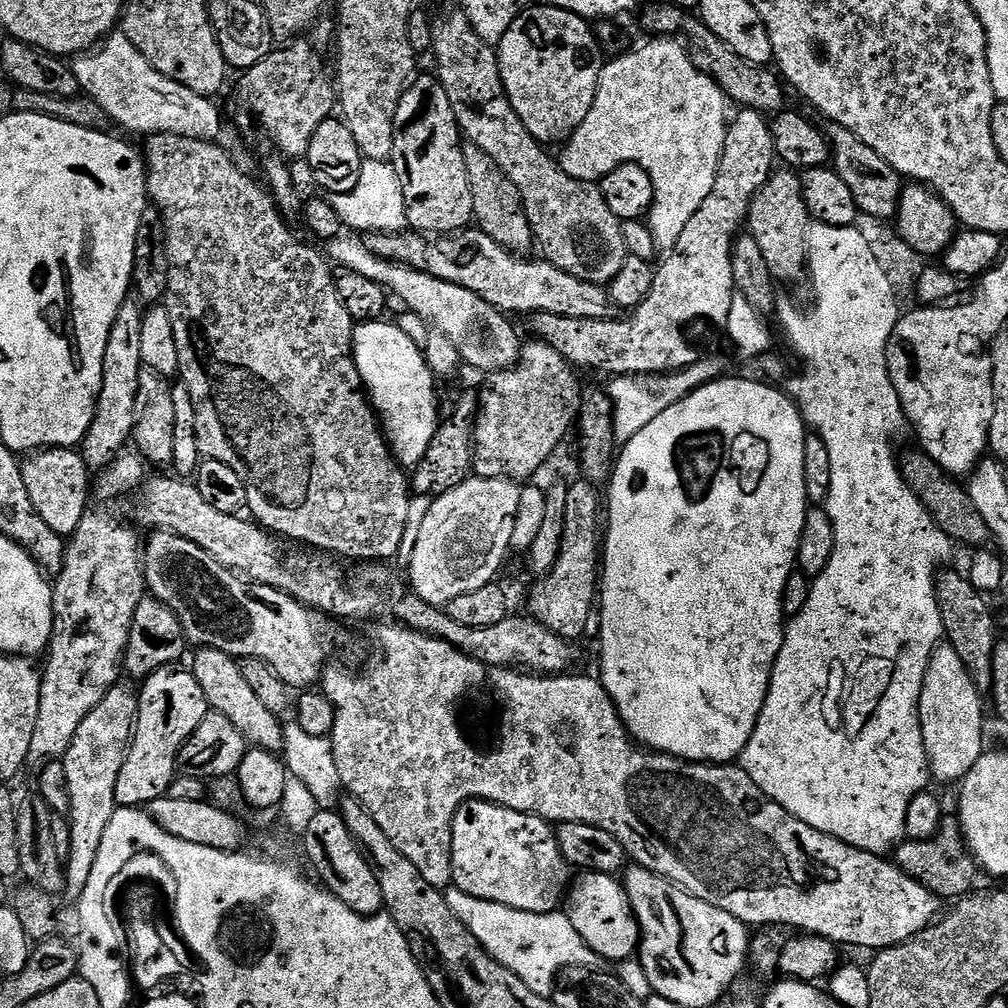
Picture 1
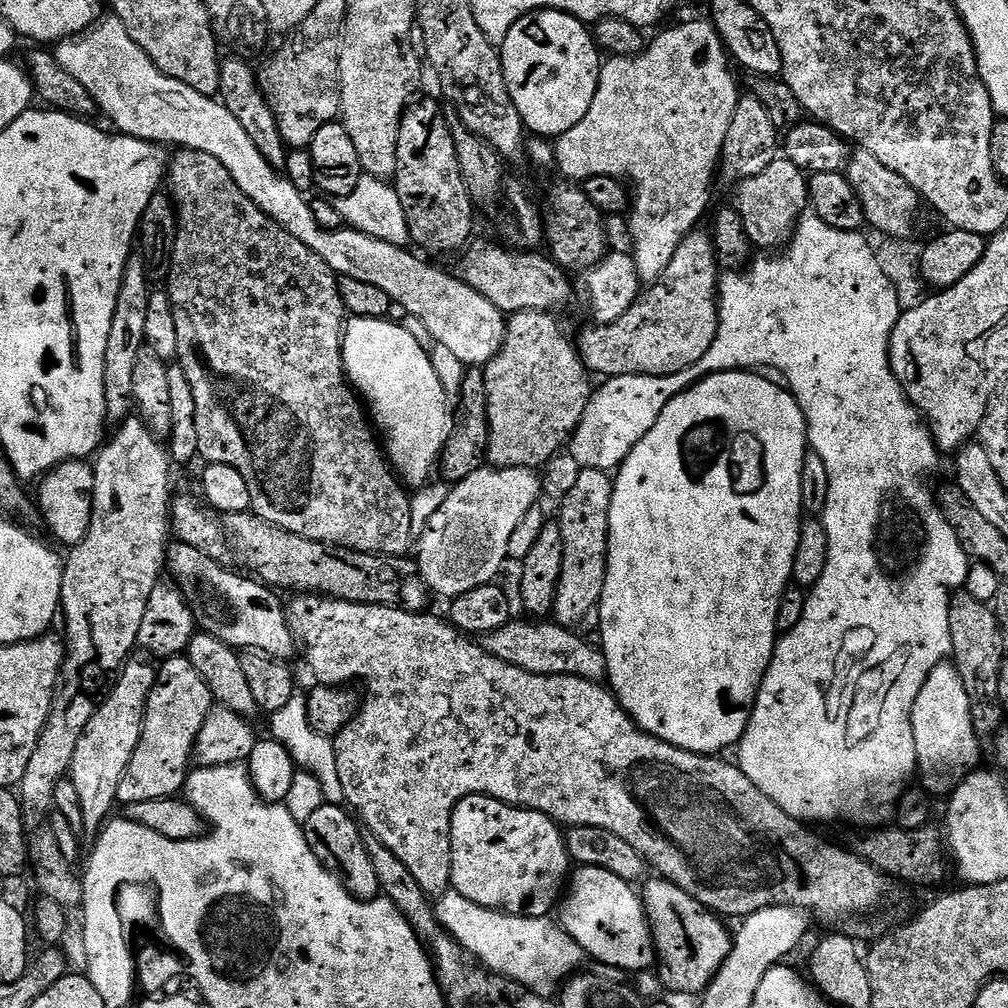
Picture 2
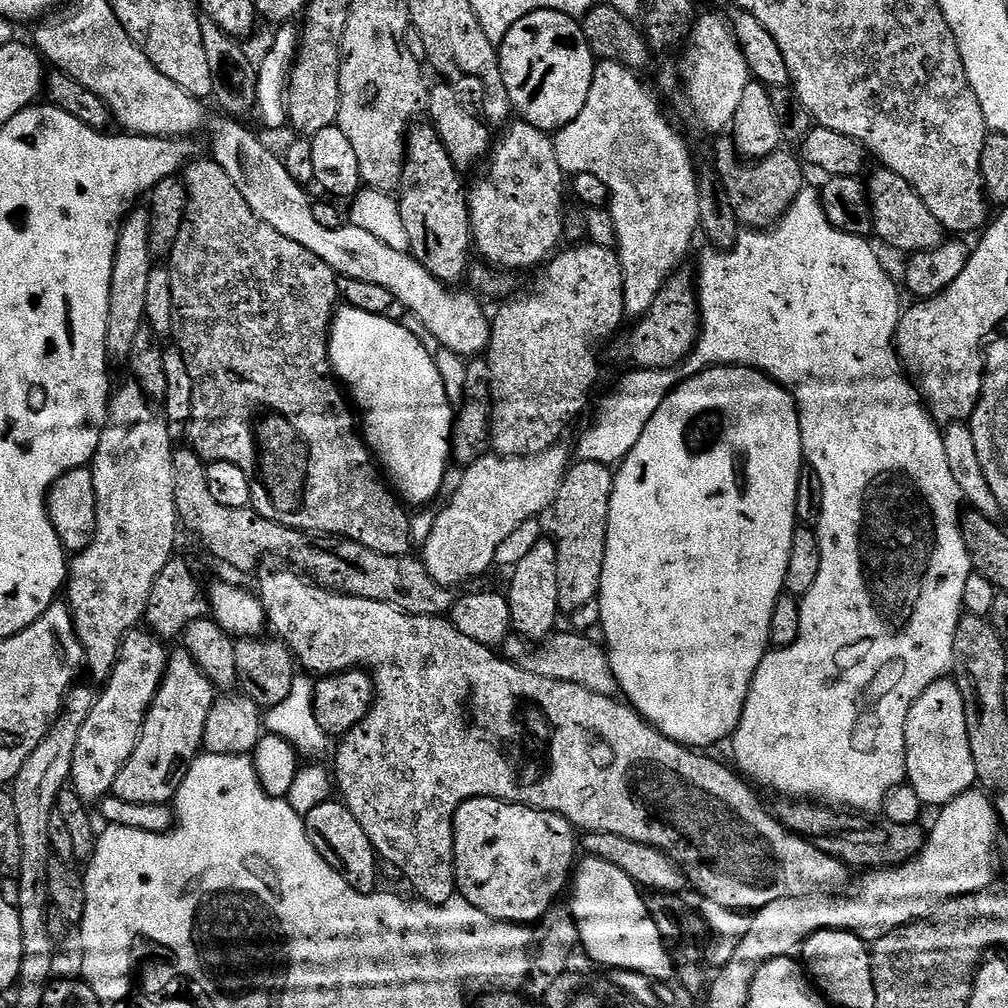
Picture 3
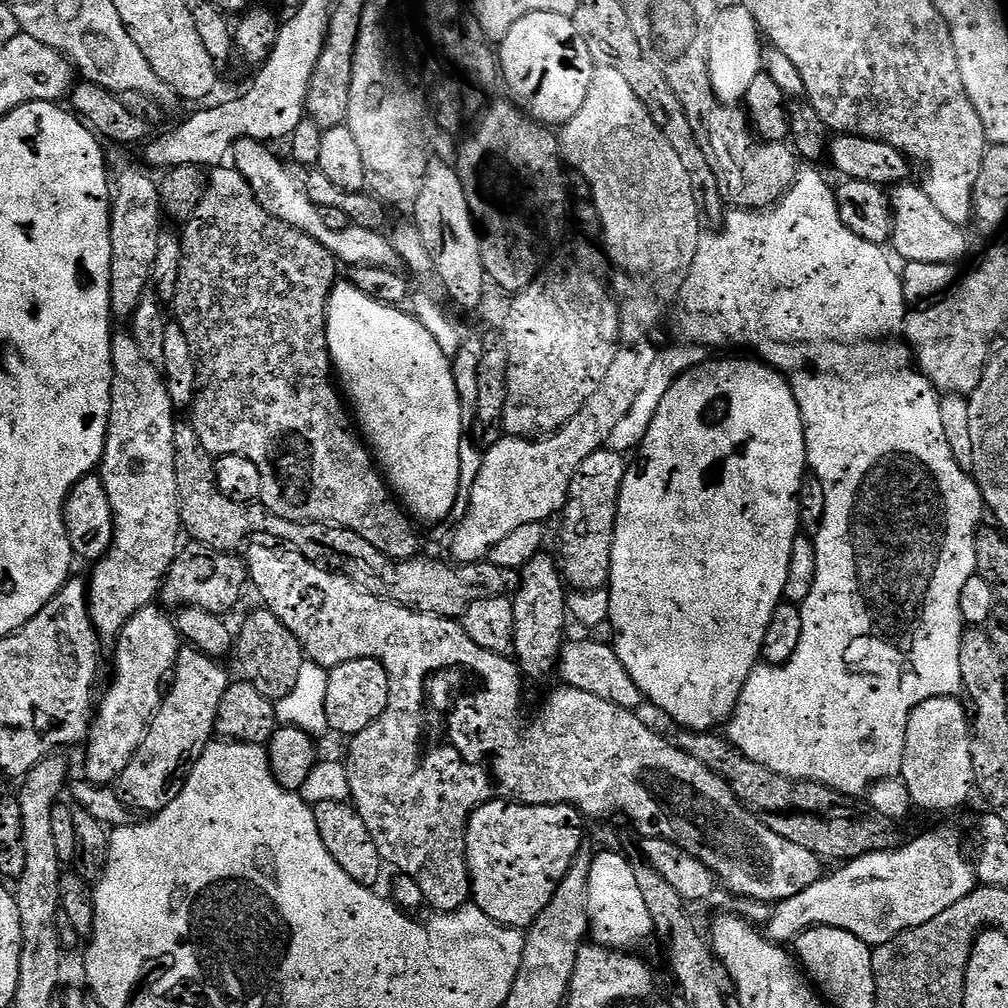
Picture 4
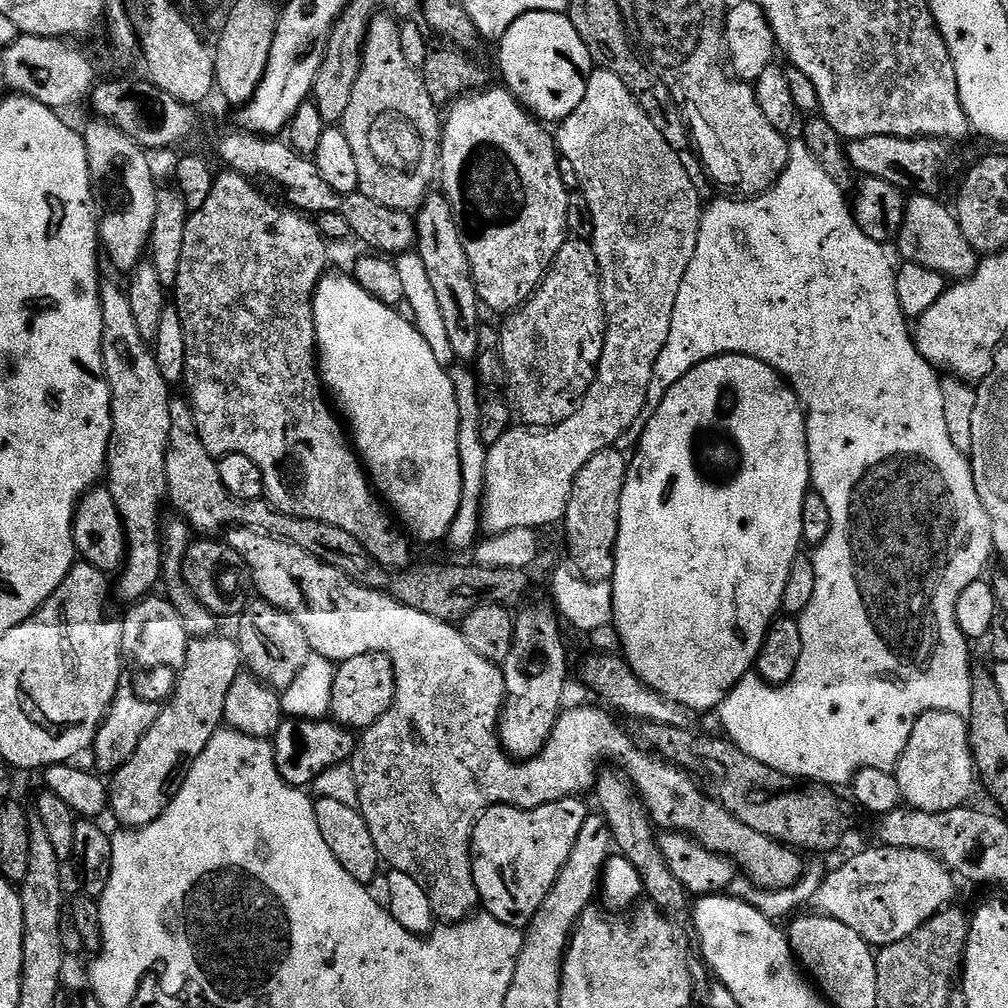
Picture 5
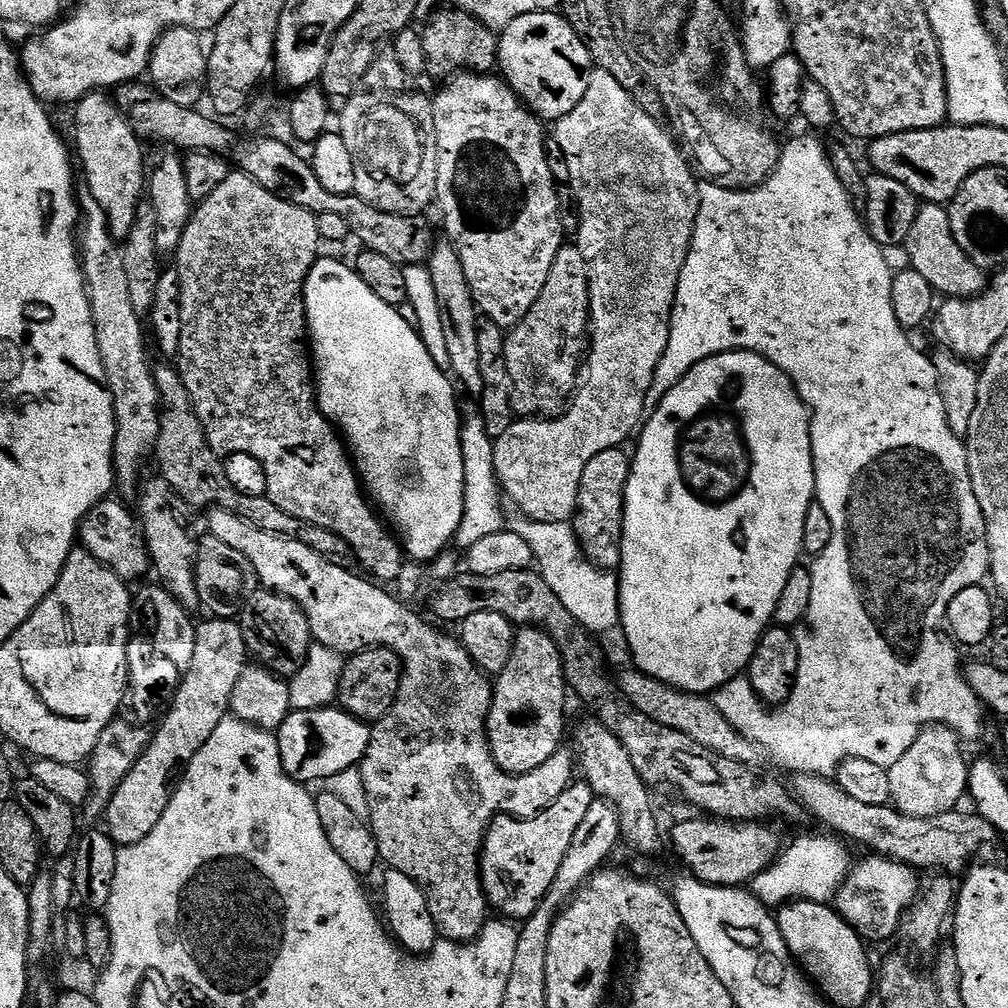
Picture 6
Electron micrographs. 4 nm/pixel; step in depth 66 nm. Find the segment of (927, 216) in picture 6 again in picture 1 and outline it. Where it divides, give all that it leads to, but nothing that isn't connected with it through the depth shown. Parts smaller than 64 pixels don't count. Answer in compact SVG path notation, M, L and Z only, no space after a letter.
M829 123L826 128L826 135L830 145L831 167L846 182L846 187L850 189L850 194L854 194L854 202L857 209L866 215L873 215L882 221L888 222L895 217L900 209L900 194L902 191L901 176L890 167L884 159L866 142L862 142L850 130L842 126Z

